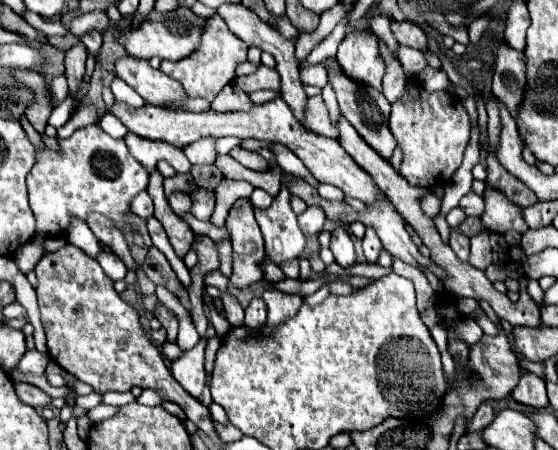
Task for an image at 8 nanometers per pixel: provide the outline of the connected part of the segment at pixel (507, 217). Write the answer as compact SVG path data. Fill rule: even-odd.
M486 187L484 199L486 199L486 211L482 215L482 221L488 227L488 231L504 233L504 231L514 229L520 235L524 235L528 231L528 225L520 213L520 209L516 205L512 205L508 199L504 199L496 189Z

